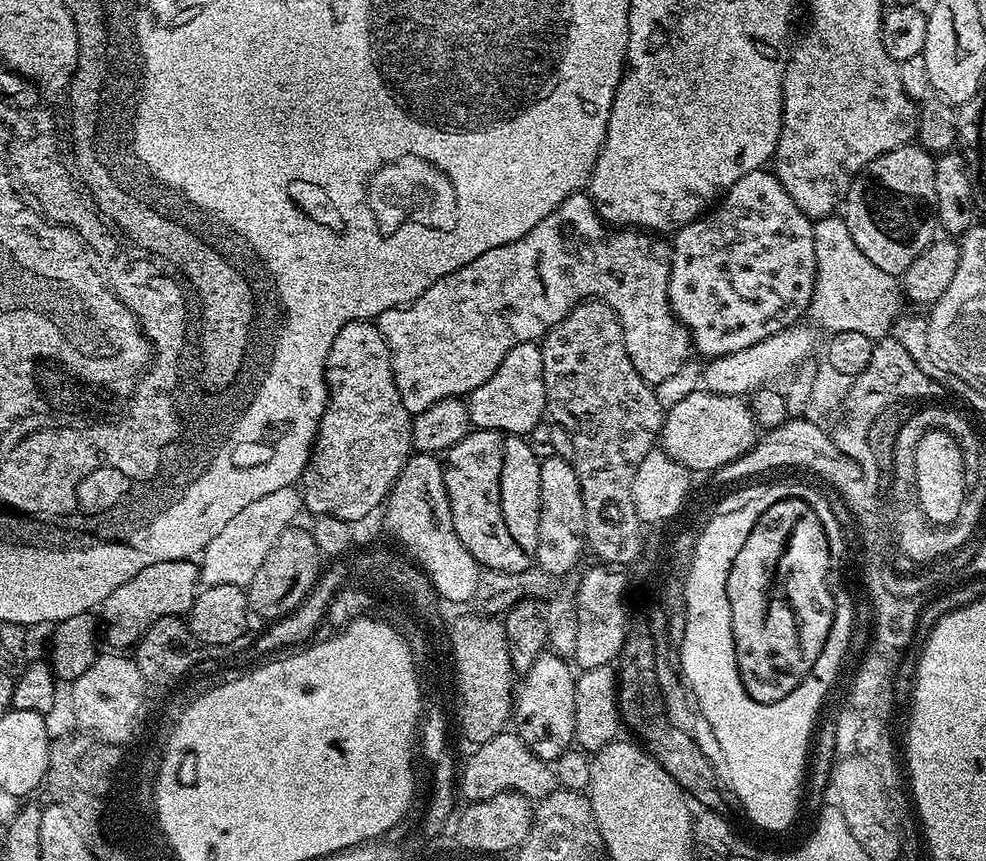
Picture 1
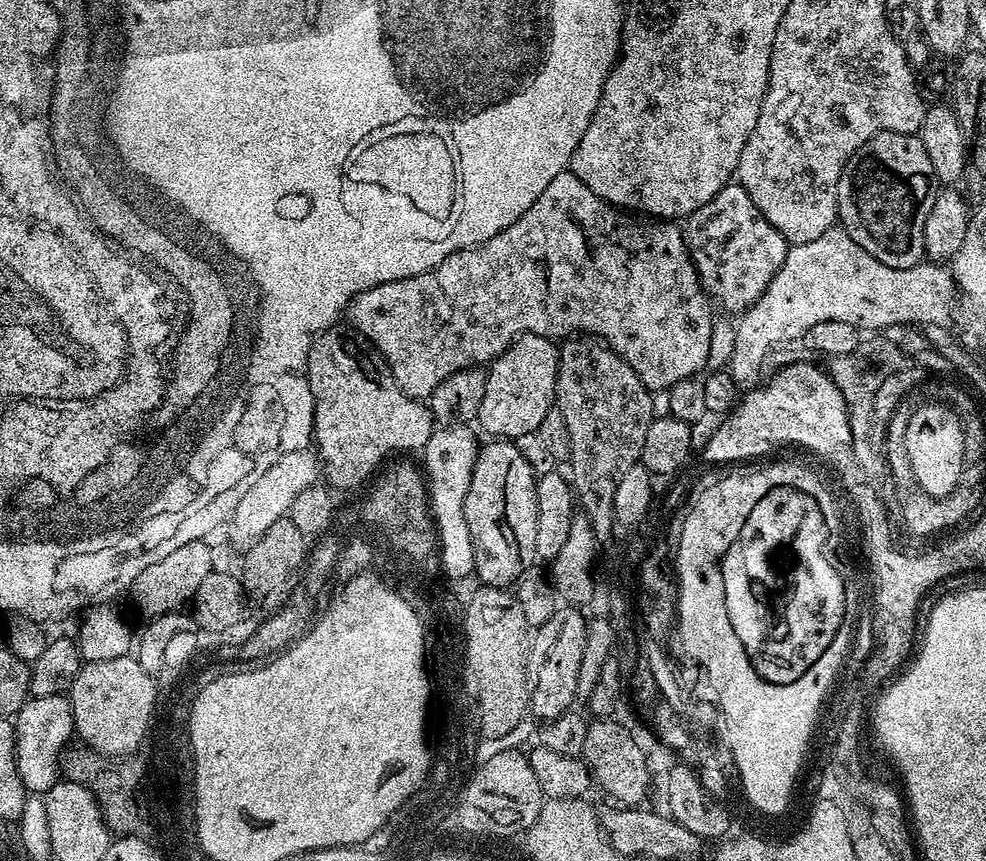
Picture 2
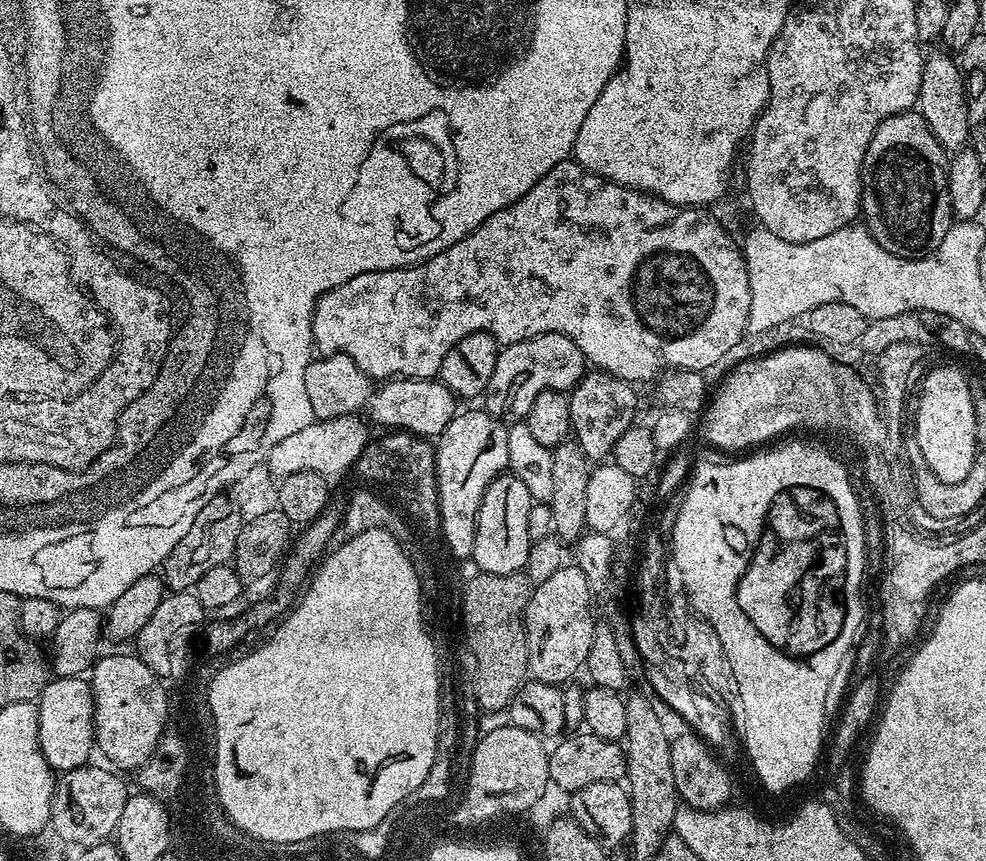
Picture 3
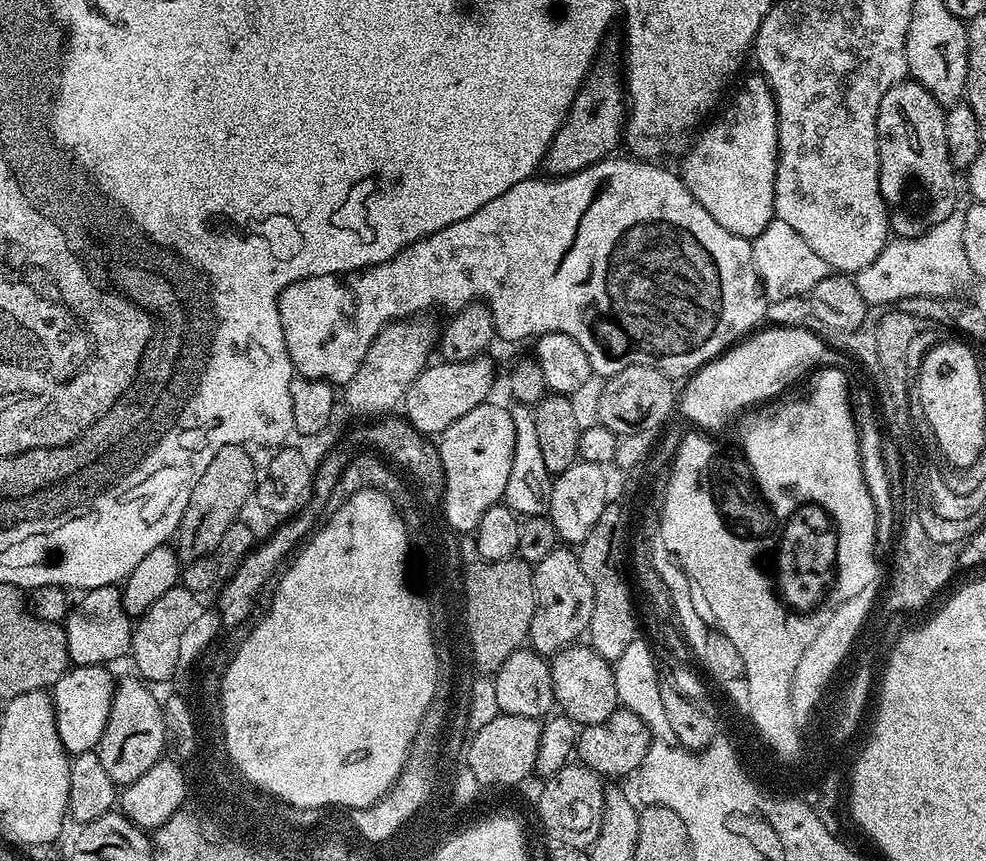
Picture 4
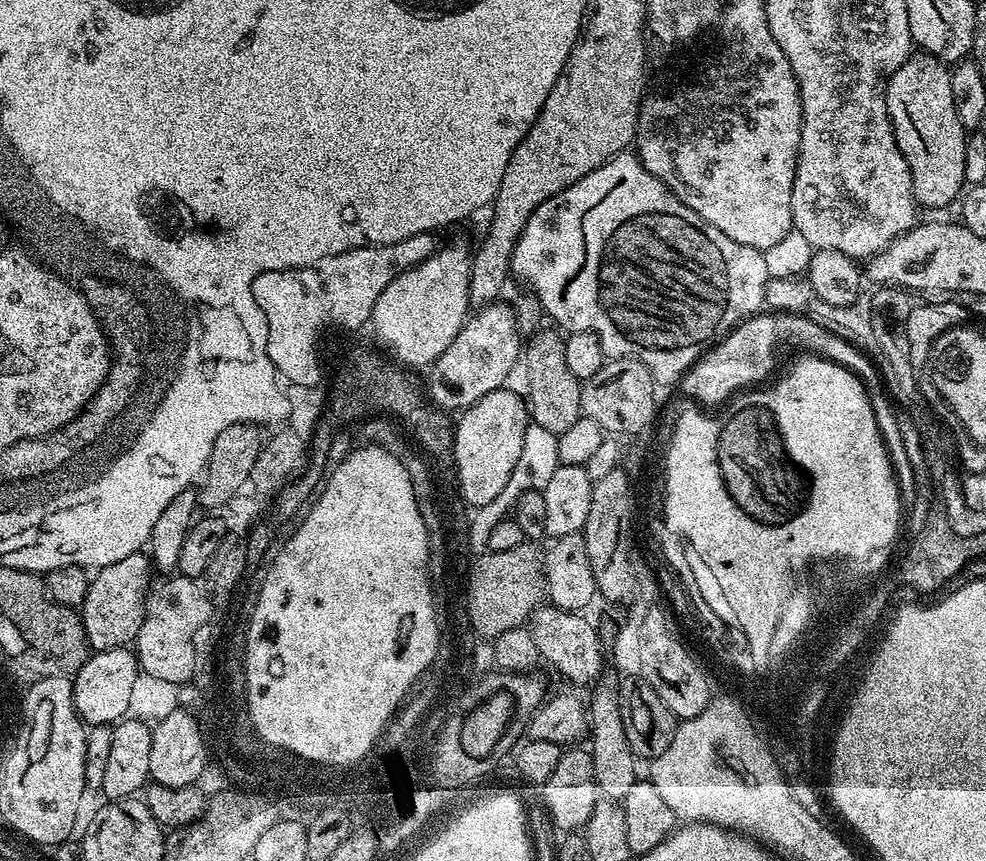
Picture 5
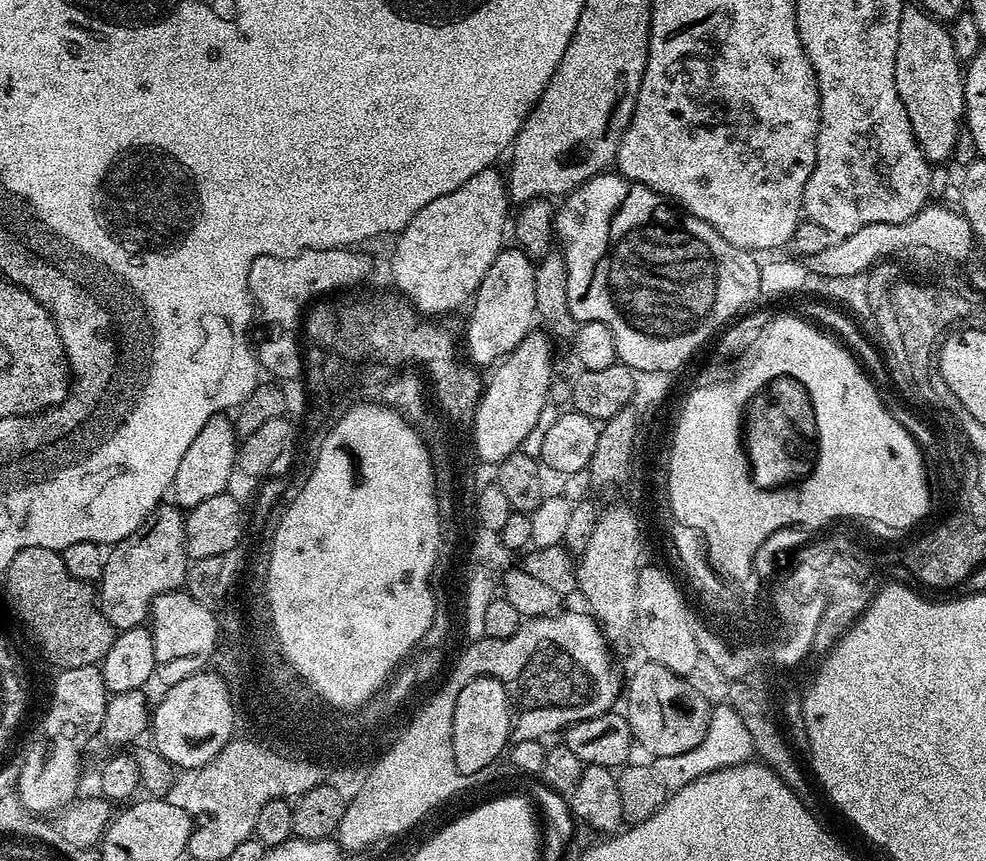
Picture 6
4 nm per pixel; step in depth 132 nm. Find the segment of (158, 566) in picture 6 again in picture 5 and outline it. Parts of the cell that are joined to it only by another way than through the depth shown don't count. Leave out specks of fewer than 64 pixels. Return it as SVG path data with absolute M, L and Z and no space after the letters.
M138 551L122 558L122 562L114 562L99 569L91 577L80 621L84 623L88 647L92 652L122 648L135 641L138 626L142 626L144 604L153 583L152 571L154 565L151 559L143 551Z

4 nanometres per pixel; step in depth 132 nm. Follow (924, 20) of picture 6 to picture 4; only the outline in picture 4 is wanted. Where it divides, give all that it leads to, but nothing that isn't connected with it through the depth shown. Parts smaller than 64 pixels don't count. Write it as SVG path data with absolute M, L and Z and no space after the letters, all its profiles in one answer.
M911 78L901 80L882 94L876 115L880 194L889 209L894 210L890 228L897 237L920 236L957 211L957 173L946 150L944 113L930 90Z

